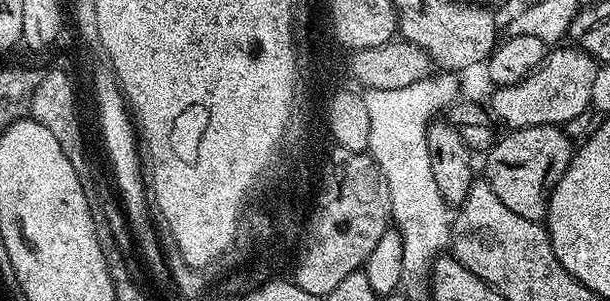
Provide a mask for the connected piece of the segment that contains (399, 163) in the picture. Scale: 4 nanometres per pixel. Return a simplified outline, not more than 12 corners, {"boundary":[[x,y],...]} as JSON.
{"boundary":[[436,73],[363,92],[409,284],[450,243],[426,133],[459,93]]}

